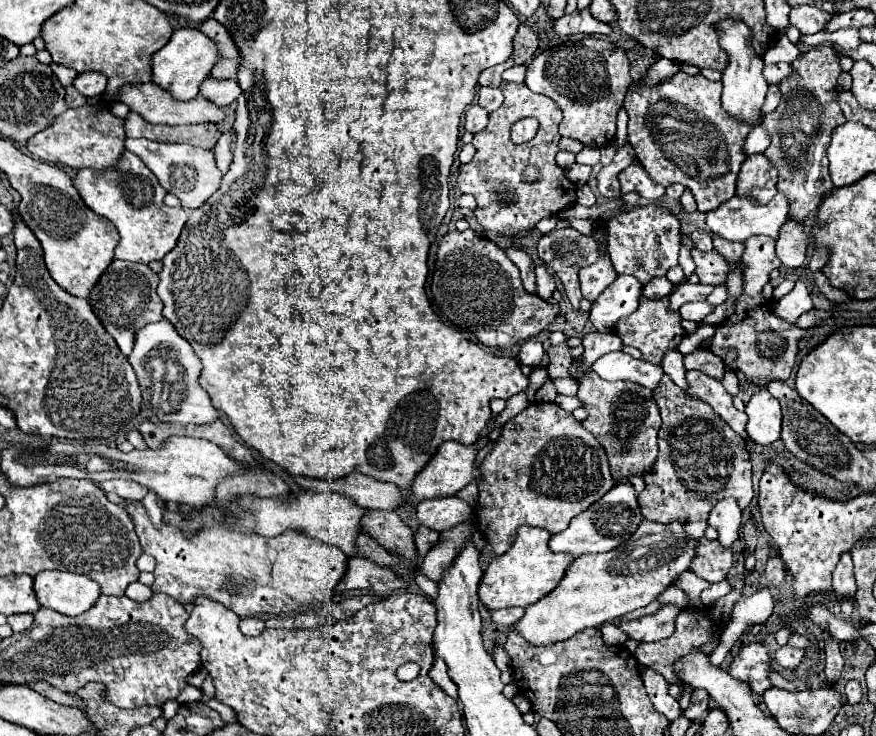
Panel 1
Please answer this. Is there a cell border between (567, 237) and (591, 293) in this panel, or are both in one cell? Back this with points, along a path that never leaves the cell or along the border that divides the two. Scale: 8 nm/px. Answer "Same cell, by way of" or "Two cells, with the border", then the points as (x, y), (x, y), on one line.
Two cells, with the border (583, 298), (581, 287), (579, 284), (579, 272), (584, 267), (590, 266), (592, 265), (592, 263), (595, 263), (597, 261), (599, 255), (598, 241)

